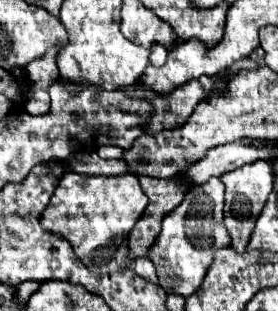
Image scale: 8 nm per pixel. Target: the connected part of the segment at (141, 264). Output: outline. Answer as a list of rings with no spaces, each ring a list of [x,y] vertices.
[[[140,257],[138,261],[134,261],[134,271],[138,271],[138,275],[140,277],[146,277],[146,281],[150,281],[150,283],[154,283],[154,285],[158,285],[158,277],[156,277],[156,273],[154,273],[154,263],[150,261],[150,259],[146,259],[146,257]]]

